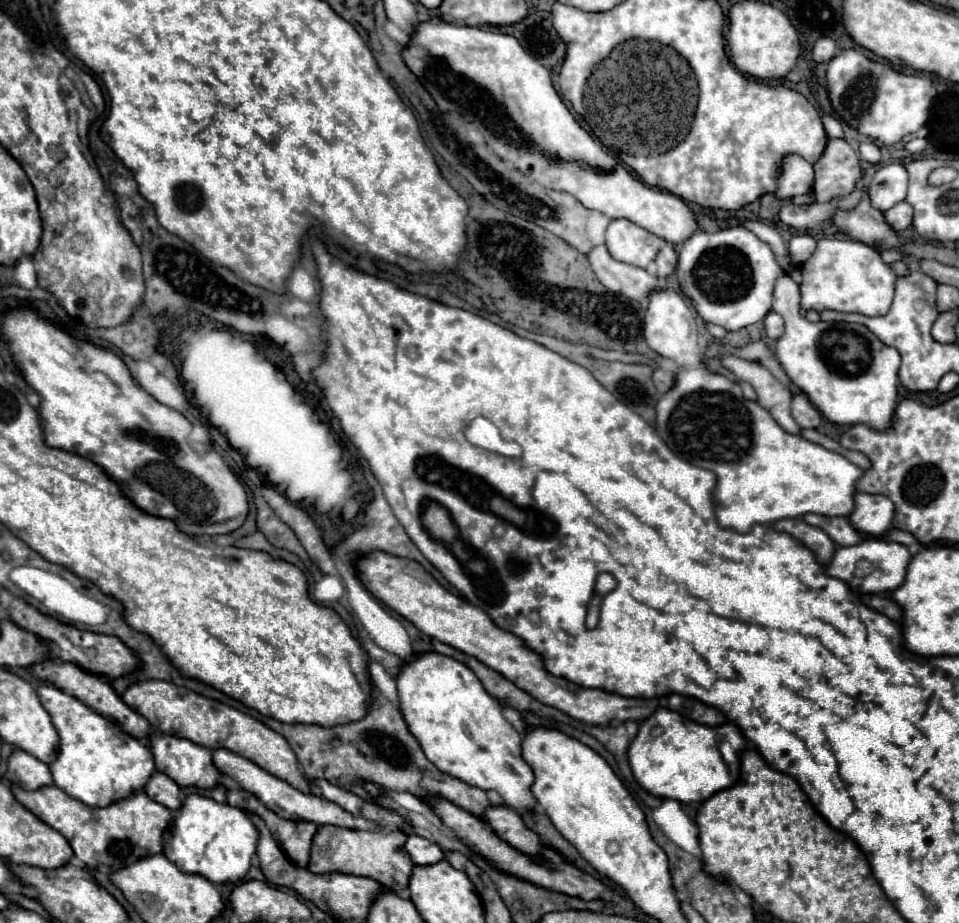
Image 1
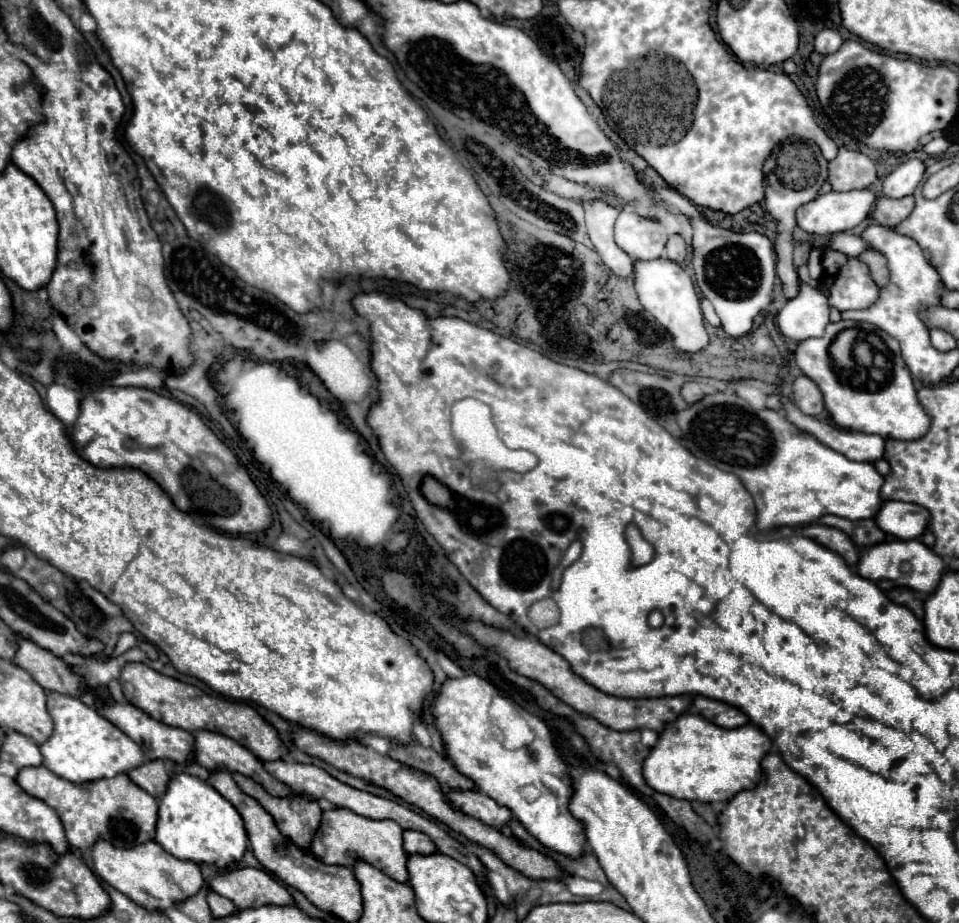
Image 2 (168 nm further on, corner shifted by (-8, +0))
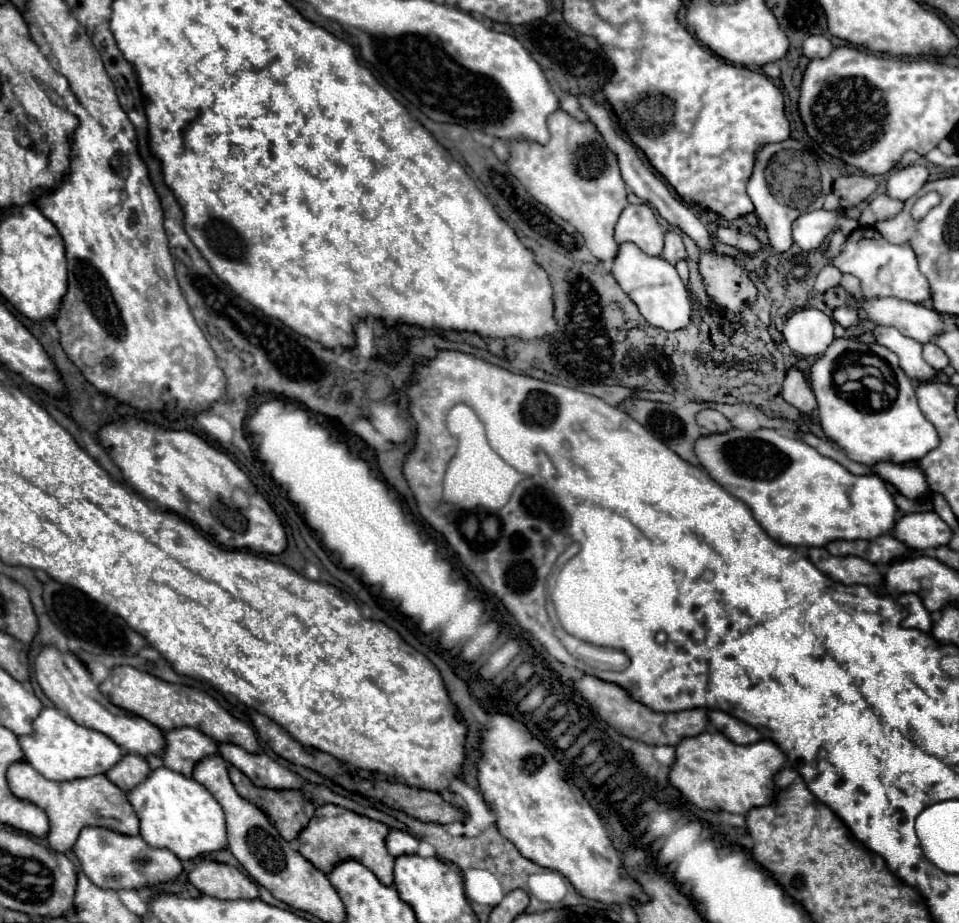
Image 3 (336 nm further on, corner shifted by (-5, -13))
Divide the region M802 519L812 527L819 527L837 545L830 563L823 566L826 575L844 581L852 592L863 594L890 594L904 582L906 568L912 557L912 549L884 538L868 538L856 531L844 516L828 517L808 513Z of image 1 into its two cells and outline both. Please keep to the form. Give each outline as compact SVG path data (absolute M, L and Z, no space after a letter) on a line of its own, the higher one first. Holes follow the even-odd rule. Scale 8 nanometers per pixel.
M808 513L802 519L812 527L819 527L834 541L834 544L840 547L856 545L862 542L865 537L852 527L848 516L828 517L827 515Z
M864 537L856 545L837 546L830 563L823 566L826 575L844 581L852 592L863 594L890 594L904 582L906 568L912 557L912 549L884 538Z

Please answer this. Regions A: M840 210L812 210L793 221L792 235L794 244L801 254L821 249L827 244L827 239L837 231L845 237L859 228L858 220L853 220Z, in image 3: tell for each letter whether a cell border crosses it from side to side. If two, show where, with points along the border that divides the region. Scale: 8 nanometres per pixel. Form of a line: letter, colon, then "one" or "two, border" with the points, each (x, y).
A: one

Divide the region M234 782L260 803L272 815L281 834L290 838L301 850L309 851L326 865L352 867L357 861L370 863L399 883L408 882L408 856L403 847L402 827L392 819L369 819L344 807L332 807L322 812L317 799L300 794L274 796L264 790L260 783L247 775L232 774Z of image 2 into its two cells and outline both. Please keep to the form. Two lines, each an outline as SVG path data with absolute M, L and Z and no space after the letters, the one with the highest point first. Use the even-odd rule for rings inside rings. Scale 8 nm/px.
M232 774L232 778L234 778L234 782L240 787L241 791L244 791L245 795L250 795L250 797L256 799L257 803L260 803L260 806L264 807L264 810L269 815L272 815L281 834L290 838L301 850L310 850L312 839L314 838L316 829L320 826L323 813L317 799L307 798L293 793L283 797L274 796L269 794L269 791L265 791L264 786L248 778L247 775Z
M334 806L322 813L320 826L316 829L309 853L326 865L352 867L357 861L370 863L394 881L406 883L408 882L407 861L409 855L404 851L402 830L402 827L392 819L369 819L344 807Z

